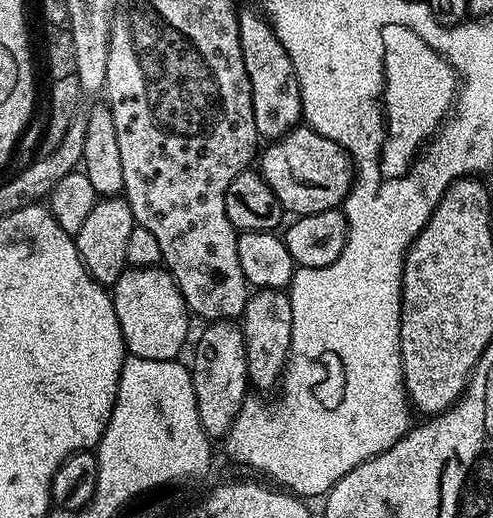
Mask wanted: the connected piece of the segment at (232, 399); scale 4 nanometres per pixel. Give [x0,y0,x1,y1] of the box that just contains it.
[193,321,249,437]

